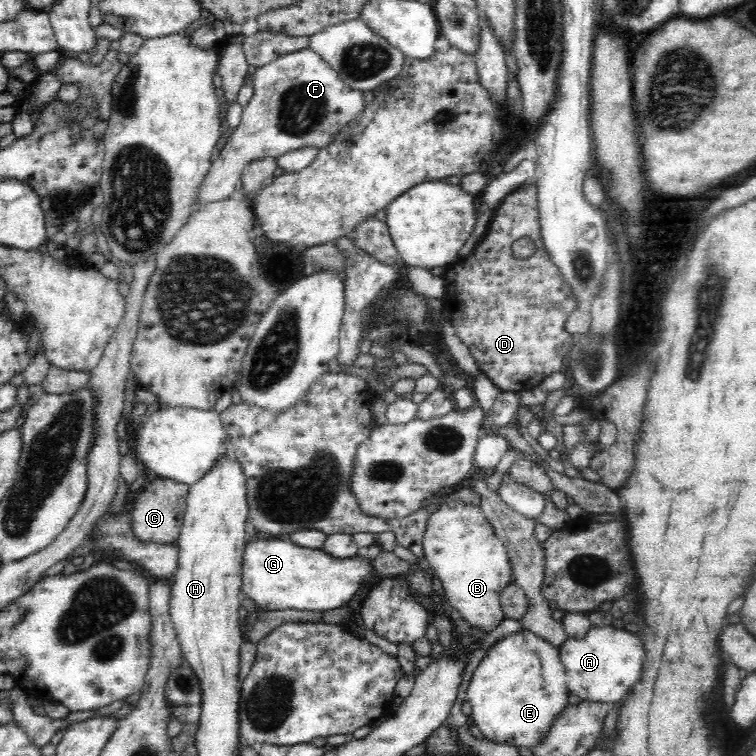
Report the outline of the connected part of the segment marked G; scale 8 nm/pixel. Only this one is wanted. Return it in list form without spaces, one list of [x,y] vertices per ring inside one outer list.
[[[252,539],[245,544],[242,558],[242,595],[256,603],[260,610],[275,611],[294,609],[302,611],[329,611],[348,604],[356,592],[372,577],[370,560],[358,555],[334,558],[321,549],[302,548],[288,539]]]

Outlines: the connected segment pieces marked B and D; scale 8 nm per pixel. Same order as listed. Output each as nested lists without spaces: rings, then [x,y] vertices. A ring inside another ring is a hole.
[[[456,500],[441,502],[428,518],[427,530],[422,540],[423,562],[431,567],[444,587],[444,596],[453,610],[466,619],[471,627],[490,633],[505,619],[499,602],[500,592],[513,581],[512,565],[504,543],[496,536],[479,506]]]
[[[526,183],[505,196],[491,221],[484,240],[463,260],[447,267],[444,273],[446,312],[456,336],[468,346],[482,374],[501,391],[520,393],[522,390],[538,387],[556,372],[565,371],[563,360],[572,348],[574,337],[564,331],[564,322],[576,310],[576,296],[542,244],[535,183]],[[522,237],[532,239],[536,252],[530,257],[519,259],[512,254],[511,246]]]

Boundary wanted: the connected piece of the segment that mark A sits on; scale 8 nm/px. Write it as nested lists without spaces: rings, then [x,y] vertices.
[[[592,626],[584,637],[568,637],[559,648],[559,657],[565,668],[567,689],[580,696],[582,701],[616,703],[620,696],[628,694],[636,676],[640,676],[640,660],[644,660],[644,648],[634,634],[616,630],[612,626]]]

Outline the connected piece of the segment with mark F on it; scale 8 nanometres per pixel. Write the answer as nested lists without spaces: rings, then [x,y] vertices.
[[[309,48],[257,67],[252,84],[254,94],[244,106],[240,125],[197,186],[195,202],[198,206],[235,195],[236,182],[244,168],[254,160],[277,158],[304,147],[325,147],[340,134],[341,128],[364,110],[364,94],[346,86],[337,72]]]

